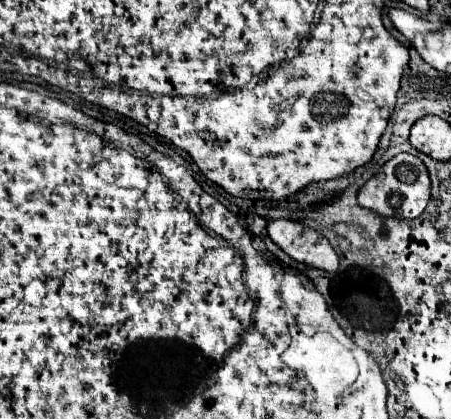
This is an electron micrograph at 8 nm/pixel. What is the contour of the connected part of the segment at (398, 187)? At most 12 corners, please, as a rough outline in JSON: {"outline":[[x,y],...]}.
{"outline":[[398,153],[358,205],[382,217],[418,217],[430,201],[424,163]]}

